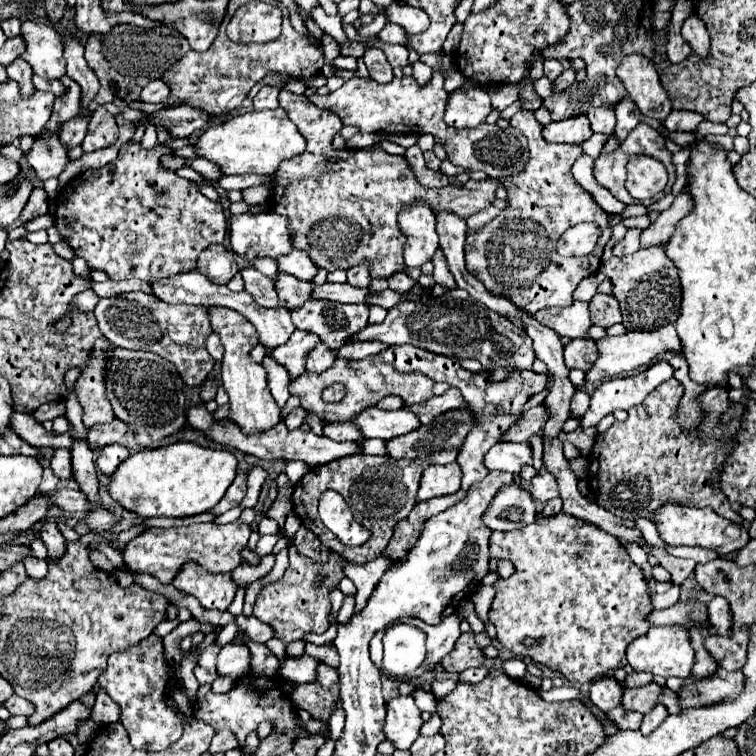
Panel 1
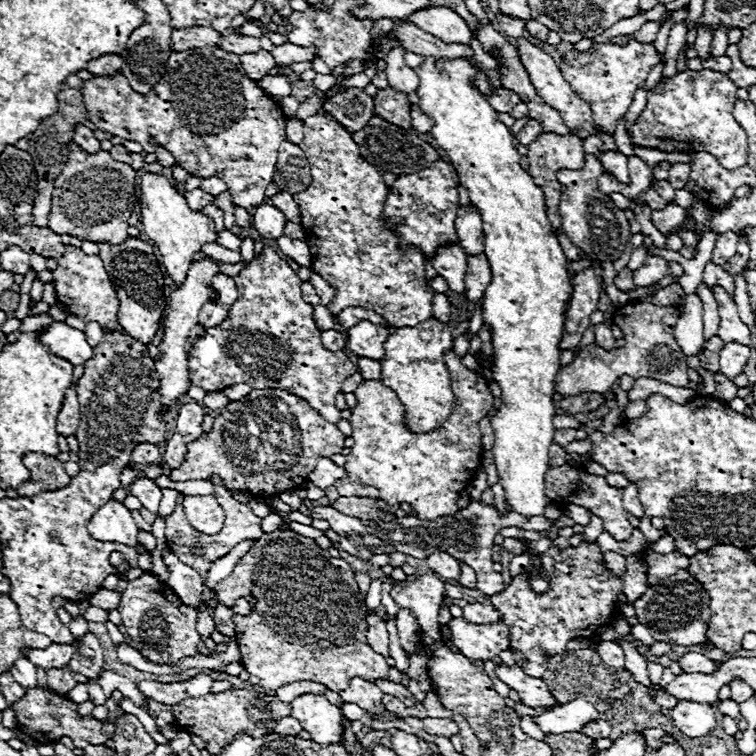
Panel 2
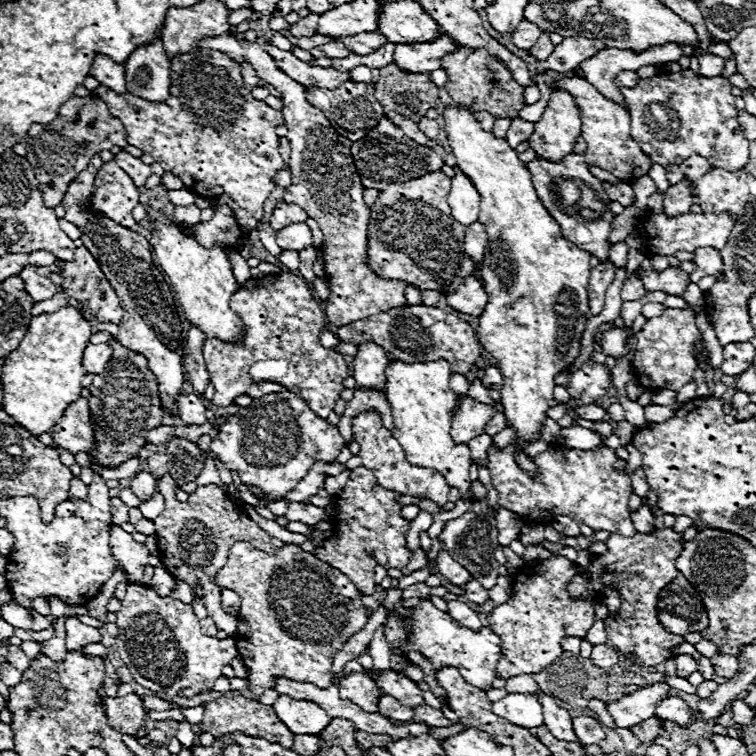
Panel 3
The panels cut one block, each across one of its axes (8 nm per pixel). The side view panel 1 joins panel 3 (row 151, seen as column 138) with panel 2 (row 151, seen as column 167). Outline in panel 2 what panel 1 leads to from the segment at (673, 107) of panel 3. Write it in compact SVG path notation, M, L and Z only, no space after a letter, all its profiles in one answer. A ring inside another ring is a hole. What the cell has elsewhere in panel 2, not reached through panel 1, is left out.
M686 70L660 80L648 90L646 108L628 128L632 144L662 152L708 152L728 170L744 166L748 162L748 138L732 116L736 90L726 74L712 70Z

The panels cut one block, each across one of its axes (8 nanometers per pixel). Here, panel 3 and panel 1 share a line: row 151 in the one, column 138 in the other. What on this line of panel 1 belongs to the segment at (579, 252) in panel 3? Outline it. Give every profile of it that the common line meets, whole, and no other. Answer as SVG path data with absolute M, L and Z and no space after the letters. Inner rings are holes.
M172 442L130 454L110 480L110 496L126 510L152 516L194 516L214 508L238 472L238 460L230 450L214 450L196 442Z

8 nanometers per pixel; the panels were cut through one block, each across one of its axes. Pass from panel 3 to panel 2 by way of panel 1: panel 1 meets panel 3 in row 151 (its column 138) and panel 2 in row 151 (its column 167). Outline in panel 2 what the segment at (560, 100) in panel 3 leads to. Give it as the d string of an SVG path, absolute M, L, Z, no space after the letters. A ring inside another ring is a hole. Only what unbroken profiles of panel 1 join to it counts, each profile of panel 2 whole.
M542 132L532 144L528 144L528 160L530 160L530 176L536 180L536 184L542 186L544 194L546 194L546 212L550 216L550 222L554 228L560 228L560 214L558 214L558 202L560 202L560 184L554 178L554 172L568 168L568 170L580 170L584 166L584 150L582 150L582 140L570 132L566 136L560 134L552 134L552 132Z

